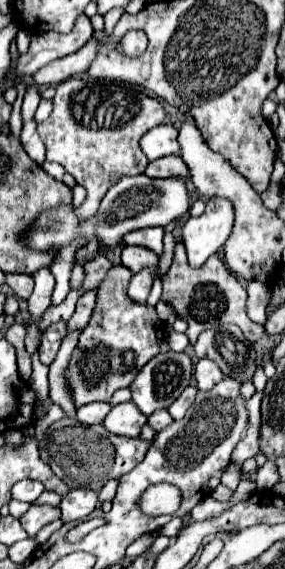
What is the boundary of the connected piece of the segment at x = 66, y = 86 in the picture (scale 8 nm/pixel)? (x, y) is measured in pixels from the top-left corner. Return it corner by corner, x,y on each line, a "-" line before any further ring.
70,77
62,85
58,85
52,103
54,103
54,109
52,109
50,117
38,125
38,135
42,137
42,141
46,145
46,159
60,163
76,179
76,183
88,191
86,201
82,203
82,207
76,209
76,217
84,221
84,219
90,219
96,215
104,193
114,183
118,183
118,179
122,179
126,175
144,173
148,159
146,159
146,155
142,155
142,151
138,147
138,139
148,129
160,125
166,117
166,111
156,99
152,99
144,93
124,89
122,85
118,85
114,81
94,81
94,79
82,79
82,77

